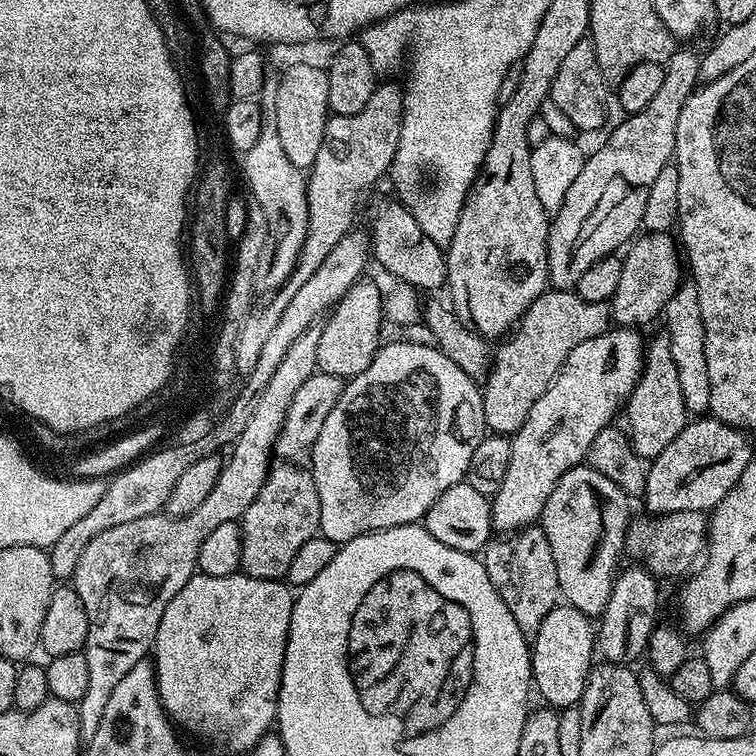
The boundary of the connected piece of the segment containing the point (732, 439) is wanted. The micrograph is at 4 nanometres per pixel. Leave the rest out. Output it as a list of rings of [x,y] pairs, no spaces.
[[[715,418],[689,419],[683,430],[674,438],[674,442],[670,442],[670,446],[666,446],[666,450],[662,450],[662,454],[658,454],[650,461],[642,503],[649,508],[652,516],[674,514],[678,510],[704,512],[705,509],[716,508],[718,502],[722,502],[722,498],[726,498],[726,494],[730,494],[730,490],[738,482],[738,478],[742,478],[742,470],[746,470],[750,458],[754,455],[751,443],[753,444],[753,441],[741,429],[721,420]]]

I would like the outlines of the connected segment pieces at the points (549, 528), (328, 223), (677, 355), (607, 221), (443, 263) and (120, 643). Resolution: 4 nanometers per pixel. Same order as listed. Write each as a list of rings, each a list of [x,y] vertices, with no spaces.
[[[581,466],[566,470],[558,478],[558,486],[550,490],[546,506],[538,521],[550,542],[550,554],[554,554],[554,566],[558,566],[560,595],[570,605],[589,618],[599,617],[610,602],[612,584],[616,581],[616,563],[626,552],[628,526],[634,513],[630,497],[610,478],[598,474],[598,470]]]
[[[377,83],[374,94],[370,94],[370,102],[358,110],[358,114],[332,116],[326,126],[326,134],[322,138],[322,146],[318,146],[318,158],[314,158],[308,181],[308,225],[306,226],[306,242],[302,242],[302,254],[286,282],[281,288],[271,293],[260,305],[249,307],[244,315],[243,324],[237,330],[237,342],[234,344],[232,363],[238,377],[245,378],[254,366],[266,338],[273,333],[274,326],[282,317],[282,312],[299,289],[318,270],[325,261],[330,250],[338,245],[354,228],[352,219],[356,216],[356,207],[367,188],[372,188],[380,179],[389,175],[394,154],[398,150],[398,138],[402,134],[402,114],[404,113],[404,88],[396,84]]]
[[[681,283],[662,313],[663,327],[670,338],[670,350],[678,370],[678,383],[682,385],[682,402],[689,413],[704,414],[710,406],[710,370],[706,370],[706,330],[702,322],[702,306],[698,303],[698,286]]]
[[[692,46],[677,47],[676,53],[668,59],[664,81],[658,95],[650,101],[650,106],[646,106],[646,110],[625,115],[624,121],[609,134],[608,141],[593,156],[591,153],[585,159],[582,174],[574,178],[570,191],[566,193],[566,202],[562,202],[562,206],[551,217],[548,225],[548,278],[553,289],[575,289],[578,278],[582,278],[582,273],[588,267],[594,266],[598,258],[613,255],[617,250],[623,249],[641,231],[642,210],[646,210],[650,185],[654,182],[654,177],[662,171],[662,166],[673,159],[676,150],[678,114],[682,114],[682,106],[686,106],[686,102],[701,83],[701,53],[688,47]]]
[[[399,202],[380,204],[372,216],[370,227],[370,252],[374,260],[381,264],[397,281],[410,285],[411,288],[432,292],[435,288],[443,289],[448,282],[448,261],[441,245],[426,238],[422,226],[410,214],[410,210]]]
[[[313,326],[300,334],[298,339],[286,351],[282,362],[278,365],[278,370],[271,375],[271,381],[267,384],[262,398],[255,413],[238,435],[235,443],[231,445],[232,457],[223,461],[218,482],[206,494],[206,502],[194,510],[194,514],[189,516],[170,516],[167,514],[157,514],[138,518],[134,522],[126,522],[122,526],[114,526],[110,530],[102,530],[98,538],[82,550],[82,558],[78,558],[78,570],[72,575],[71,583],[76,589],[78,598],[82,598],[82,606],[86,606],[86,618],[88,619],[88,633],[84,643],[84,657],[86,663],[90,665],[89,685],[86,686],[86,694],[77,704],[79,710],[79,726],[81,741],[92,740],[94,733],[98,730],[98,725],[102,722],[102,715],[106,712],[106,705],[110,702],[110,695],[113,694],[118,683],[126,678],[129,672],[138,662],[142,662],[153,651],[156,635],[158,634],[158,622],[162,622],[162,614],[166,614],[166,606],[170,606],[170,598],[186,586],[186,582],[191,576],[197,575],[198,550],[202,550],[202,542],[222,522],[237,522],[244,515],[244,511],[258,498],[258,490],[266,482],[270,471],[268,459],[273,459],[273,448],[279,431],[283,428],[283,419],[293,401],[294,394],[298,386],[302,385],[306,379],[314,375],[318,369],[318,338],[322,338],[322,327]]]

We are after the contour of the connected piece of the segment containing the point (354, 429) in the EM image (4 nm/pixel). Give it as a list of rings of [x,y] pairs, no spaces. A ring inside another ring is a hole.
[[[392,340],[381,343],[375,358],[362,370],[362,374],[351,377],[345,383],[344,392],[338,398],[337,405],[326,417],[326,422],[319,431],[317,440],[310,449],[312,464],[310,471],[314,478],[314,486],[318,486],[318,502],[320,503],[320,531],[321,537],[333,540],[333,545],[347,544],[349,540],[366,535],[367,532],[377,532],[383,528],[393,528],[403,524],[414,524],[423,521],[424,515],[434,506],[434,502],[450,486],[461,483],[468,475],[470,458],[474,458],[474,450],[478,450],[478,442],[482,442],[486,435],[484,423],[484,393],[481,385],[472,380],[446,354],[431,343],[415,344],[412,340]]]

